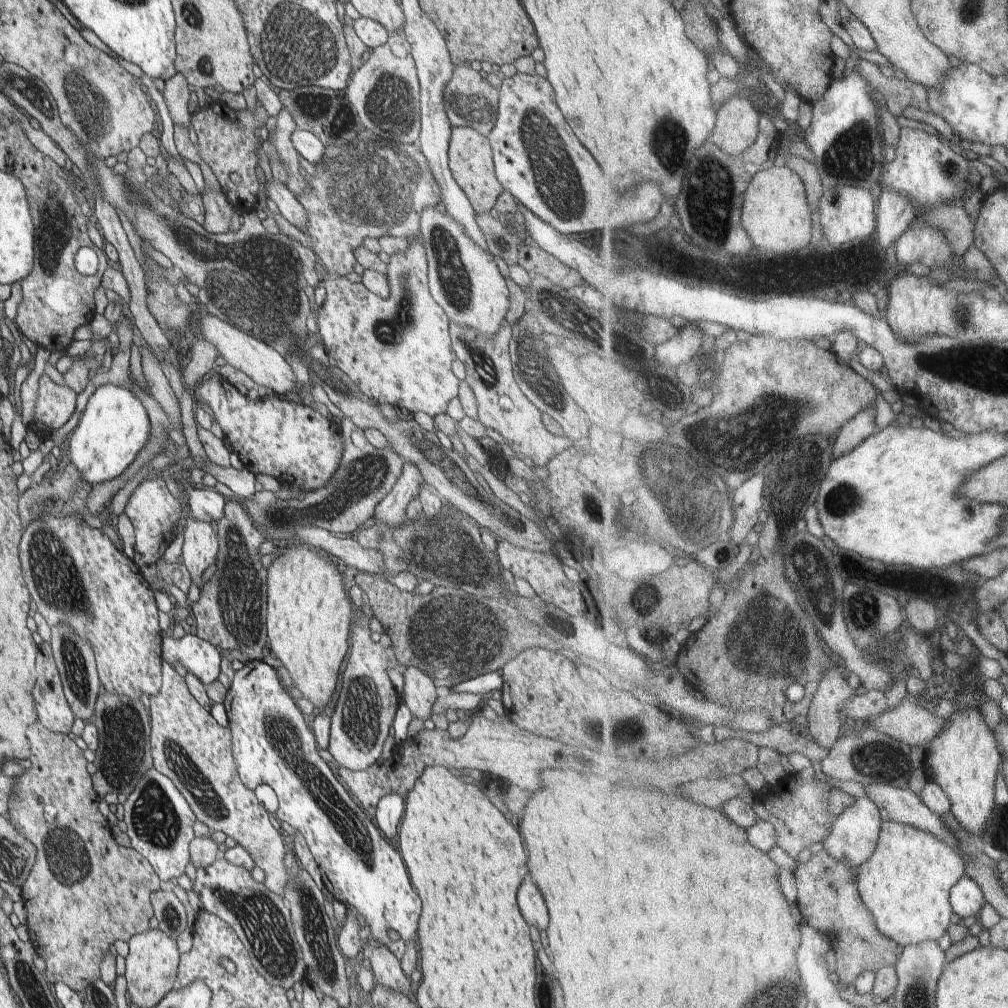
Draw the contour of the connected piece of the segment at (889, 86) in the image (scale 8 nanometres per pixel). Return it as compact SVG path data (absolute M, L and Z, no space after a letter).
M860 59L859 69L875 89L881 91L886 98L886 109L894 116L902 116L908 106L914 106L922 111L932 111L930 104L930 89L922 82L916 82L910 78L899 80L898 78L886 76L882 66L878 66L869 59Z

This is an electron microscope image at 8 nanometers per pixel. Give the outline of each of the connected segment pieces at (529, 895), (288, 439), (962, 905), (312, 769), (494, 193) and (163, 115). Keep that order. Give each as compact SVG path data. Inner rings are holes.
M526 873L517 894L518 908L526 922L540 932L548 928L549 912L542 892L534 884L530 873Z
M220 374L201 383L194 389L198 403L206 404L212 410L213 418L221 427L223 436L228 438L232 450L238 455L244 468L252 474L270 475L287 487L296 484L298 488L305 488L307 491L322 488L334 476L344 452L341 426L336 422L328 420L323 414L305 404L281 398L276 394L260 400L251 400Z
M972 876L962 878L952 890L952 902L959 919L968 916L979 917L989 903L984 888Z
M251 659L244 667L234 673L234 679L224 701L228 711L229 728L236 770L250 790L254 791L260 784L268 784L277 794L279 808L276 811L280 822L288 822L292 830L303 834L311 850L328 892L347 907L357 908L363 923L370 926L370 937L376 938L378 944L384 944L398 960L405 954L406 942L414 941L418 932L419 918L422 910L420 896L411 885L409 874L401 854L378 830L374 820L354 802L348 794L338 775L332 774L333 766L318 755L316 738L306 725L303 713L294 704L282 686L276 669L266 662Z
M451 127L448 160L454 182L460 185L475 212L490 212L498 196L502 194L503 186L496 178L489 137L485 137L472 127Z
M147 74L142 75L142 83L149 97L155 101L160 116L159 120L162 123L163 131L159 140L162 142L162 146L167 150L168 154L172 156L172 160L183 164L183 158L178 153L174 142L174 123L170 116L168 107L166 106L163 95L157 90L154 82Z

